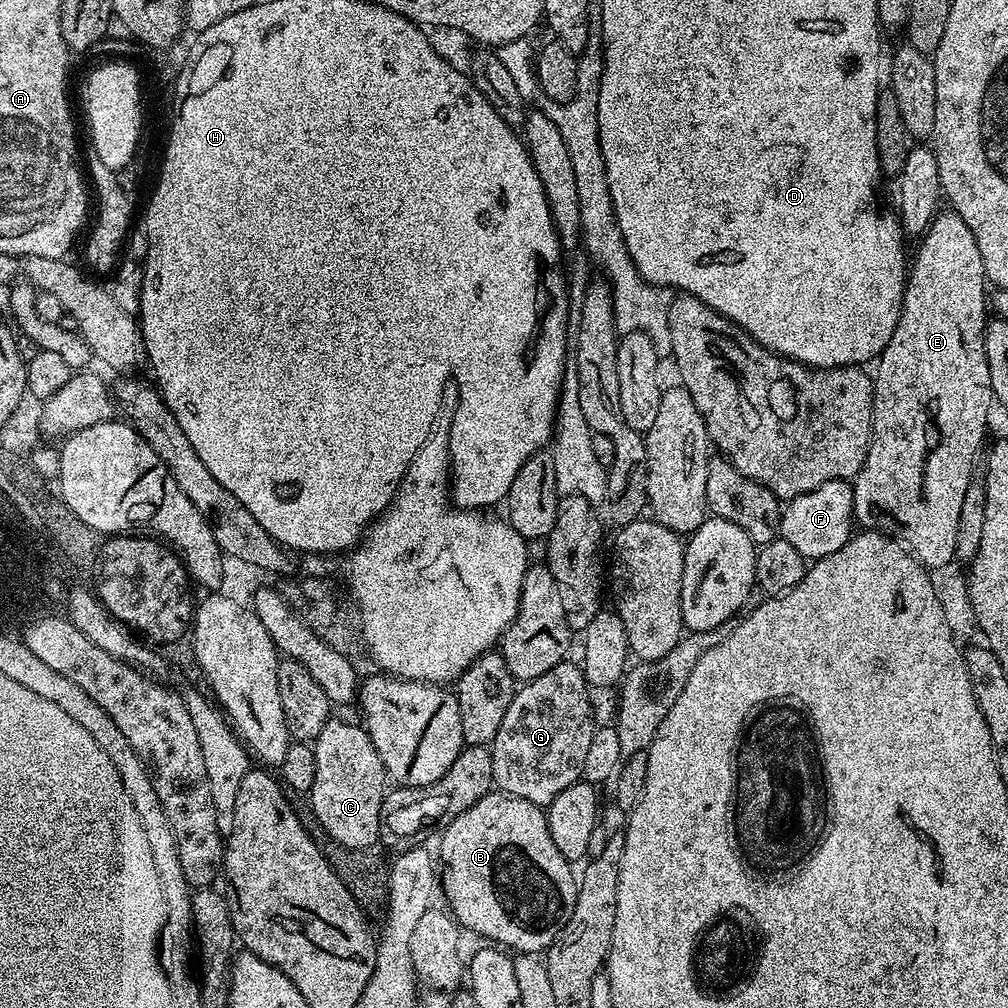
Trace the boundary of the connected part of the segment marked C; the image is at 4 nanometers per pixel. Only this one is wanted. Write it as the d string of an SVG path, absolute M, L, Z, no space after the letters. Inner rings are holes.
M329 718L326 726L316 735L312 744L314 750L314 786L310 793L312 809L324 832L347 848L372 848L380 836L382 821L380 811L386 799L386 773L382 758L378 758L378 750L374 750L374 742L368 736L368 729L359 723L351 724L348 720Z

